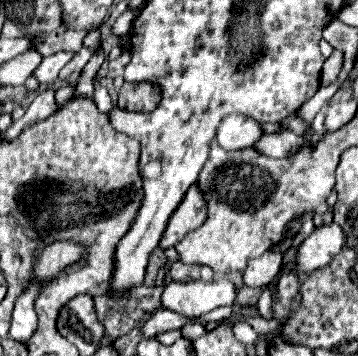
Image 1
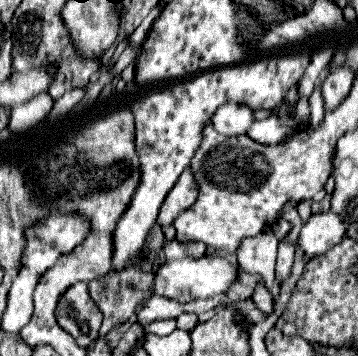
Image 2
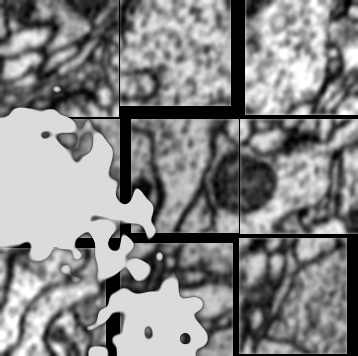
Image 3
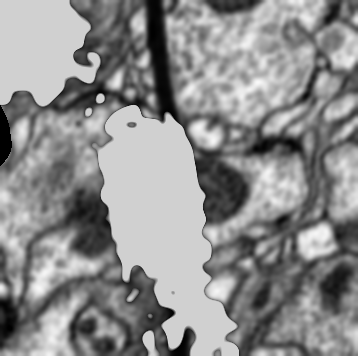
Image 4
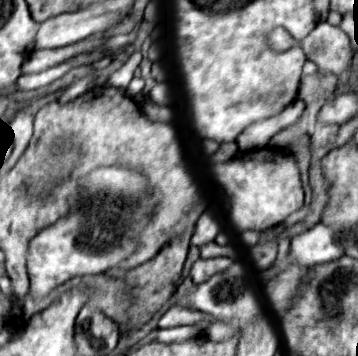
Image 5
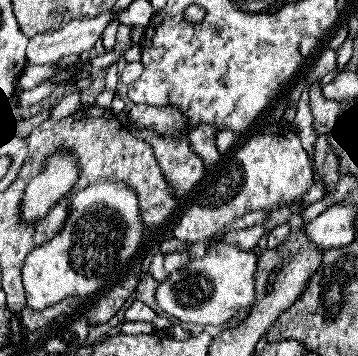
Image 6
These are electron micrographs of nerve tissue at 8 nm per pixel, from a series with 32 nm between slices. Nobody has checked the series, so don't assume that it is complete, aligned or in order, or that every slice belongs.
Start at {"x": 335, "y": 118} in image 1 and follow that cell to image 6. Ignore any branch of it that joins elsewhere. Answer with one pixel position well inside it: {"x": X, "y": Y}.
{"x": 347, "y": 85}

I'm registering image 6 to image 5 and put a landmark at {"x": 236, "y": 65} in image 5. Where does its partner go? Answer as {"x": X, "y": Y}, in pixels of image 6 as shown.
{"x": 276, "y": 72}

